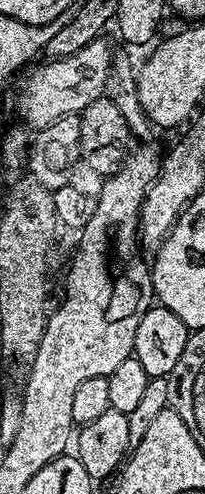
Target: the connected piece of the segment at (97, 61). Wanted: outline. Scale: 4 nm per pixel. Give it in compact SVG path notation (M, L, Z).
M98 39L75 54L45 59L42 65L34 64L24 74L25 82L21 85L21 109L25 112L26 119L34 125L34 130L43 130L72 113L79 115L91 103L99 100L106 92L113 55L114 50L109 49L105 39Z

